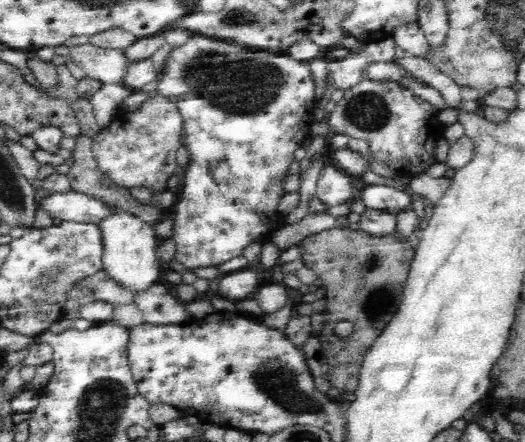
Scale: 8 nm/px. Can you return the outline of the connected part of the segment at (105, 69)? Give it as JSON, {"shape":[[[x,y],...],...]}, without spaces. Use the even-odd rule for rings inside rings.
{"shape":[[[92,43],[69,48],[69,60],[82,68],[88,78],[104,84],[121,84],[130,62],[124,51],[96,47]]]}

